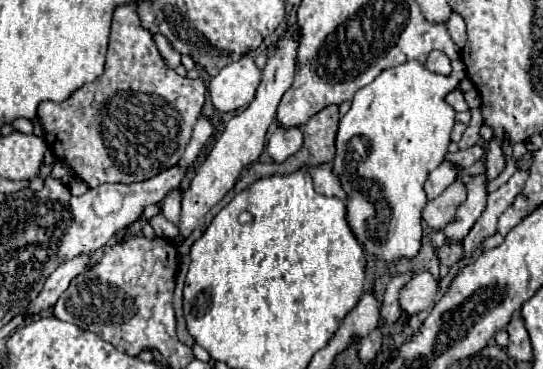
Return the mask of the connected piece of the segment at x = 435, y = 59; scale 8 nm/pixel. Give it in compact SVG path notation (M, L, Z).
M430 52L426 68L436 74L450 74L452 72L451 60L442 52Z

